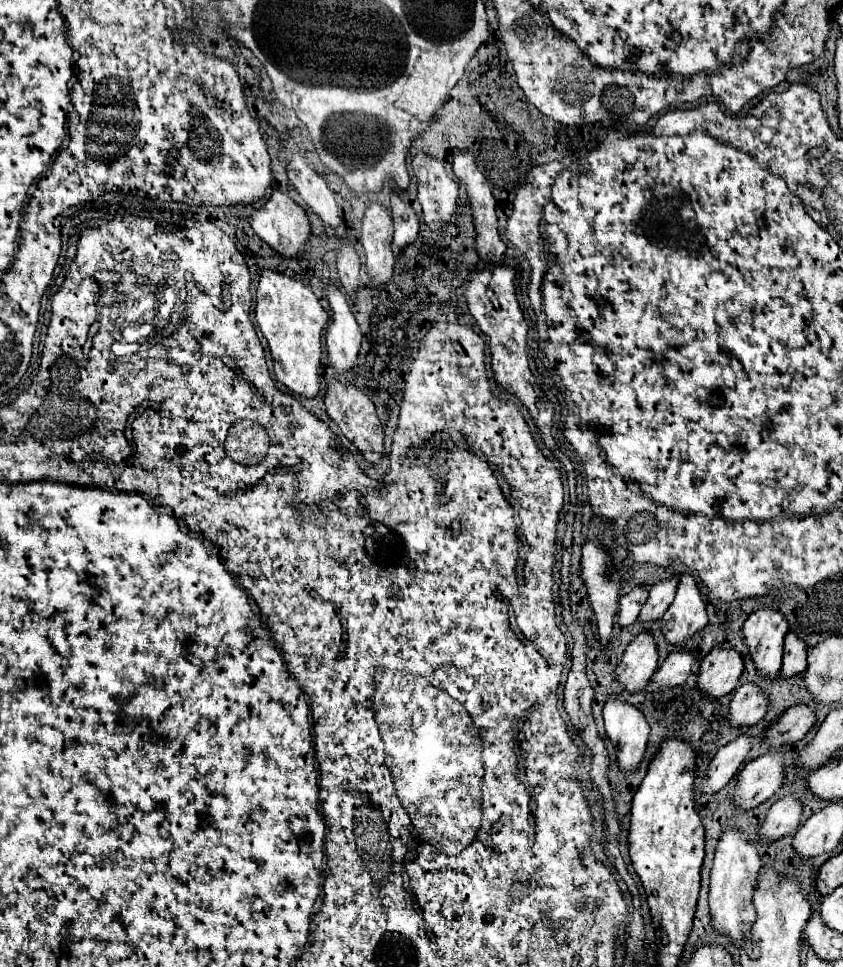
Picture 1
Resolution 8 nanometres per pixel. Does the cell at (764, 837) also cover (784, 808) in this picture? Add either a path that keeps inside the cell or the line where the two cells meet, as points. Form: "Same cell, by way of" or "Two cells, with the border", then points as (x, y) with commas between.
Same cell, by way of (771, 822)

